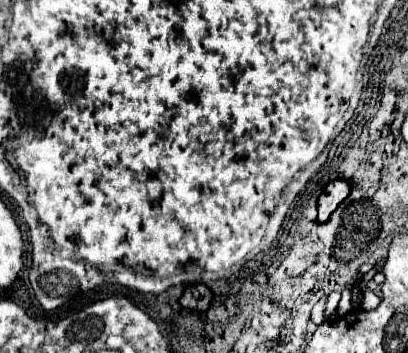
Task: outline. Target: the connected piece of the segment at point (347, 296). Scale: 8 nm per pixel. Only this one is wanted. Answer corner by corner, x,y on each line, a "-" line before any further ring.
346,286
341,292
341,299
337,309
340,317
344,317
344,315
347,315
353,310
351,302
351,296
352,296
351,290
352,290
351,286

